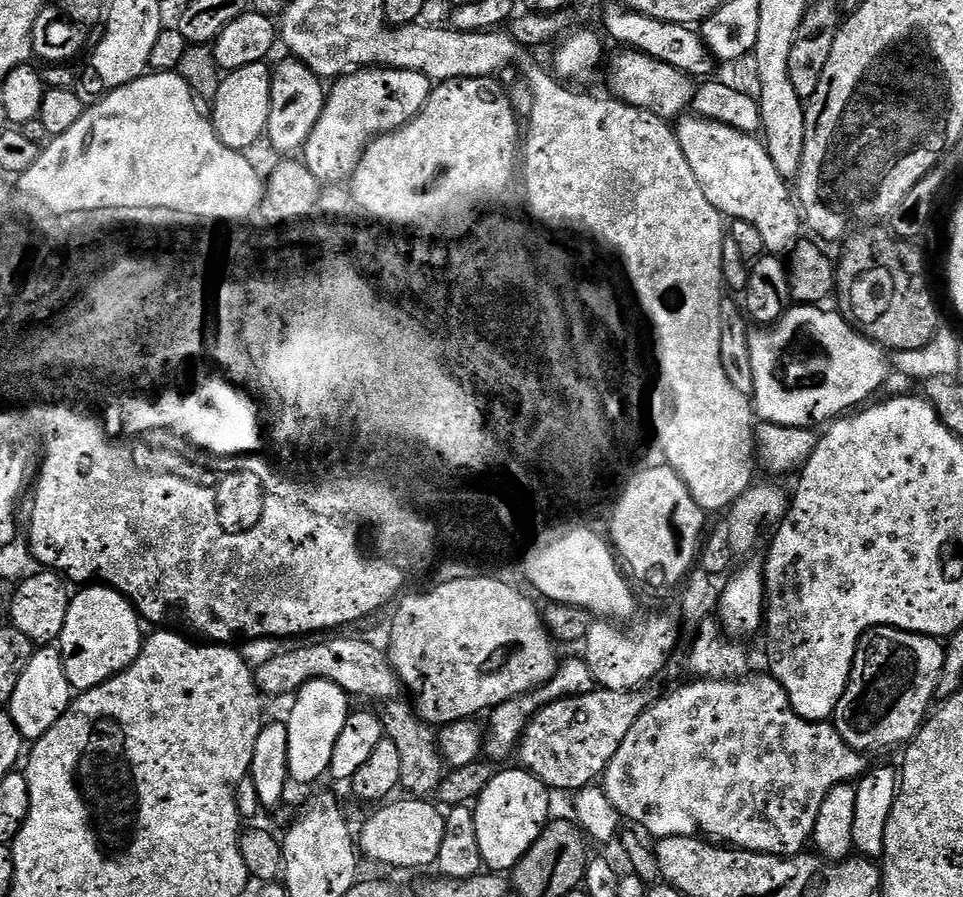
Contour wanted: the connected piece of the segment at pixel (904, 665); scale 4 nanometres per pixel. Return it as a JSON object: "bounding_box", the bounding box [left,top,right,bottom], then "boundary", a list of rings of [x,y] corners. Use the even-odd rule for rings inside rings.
{"bounding_box":[834,628,945,754],"boundary":[[[873,628],[865,632],[852,663],[846,694],[842,694],[842,702],[838,702],[834,717],[838,734],[842,734],[844,741],[865,754],[871,753],[871,748],[907,745],[923,728],[933,707],[932,700],[937,699],[936,687],[944,669],[944,649],[945,645],[935,636],[920,636],[917,632],[904,632],[900,628]]]}

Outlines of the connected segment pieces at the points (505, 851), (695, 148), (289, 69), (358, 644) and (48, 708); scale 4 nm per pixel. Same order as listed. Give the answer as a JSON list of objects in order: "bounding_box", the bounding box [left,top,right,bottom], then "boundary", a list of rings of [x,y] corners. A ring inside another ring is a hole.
[{"bounding_box":[474,766,550,874],"boundary":[[[520,766],[515,767],[505,772],[497,771],[474,801],[474,830],[478,834],[480,859],[485,869],[496,874],[511,873],[550,823],[550,789],[531,772]]]},{"bounding_box":[674,114,802,253],"boundary":[[[695,114],[679,117],[675,121],[674,131],[678,146],[682,146],[684,160],[690,162],[690,170],[694,170],[694,178],[698,178],[698,186],[702,186],[702,194],[706,194],[710,206],[717,208],[729,221],[750,222],[762,234],[762,242],[769,253],[791,253],[802,236],[802,213],[794,199],[789,181],[784,180],[782,174],[778,174],[778,166],[774,166],[763,143],[753,133],[739,132],[722,122],[707,120]]]},{"bounding_box":[266,59,326,154],"boundary":[[[287,59],[272,68],[270,118],[268,119],[266,140],[267,143],[272,143],[272,148],[276,152],[296,154],[303,149],[306,138],[310,138],[310,130],[314,130],[314,122],[318,122],[318,118],[322,114],[326,84],[300,60]]]},{"bounding_box":[255,634,402,702],"boundary":[[[336,634],[331,638],[321,639],[324,641],[313,648],[296,648],[293,652],[270,657],[261,668],[255,669],[257,688],[265,697],[284,696],[287,692],[299,692],[300,687],[308,680],[332,680],[342,686],[342,690],[352,698],[361,696],[364,700],[378,700],[377,702],[397,699],[401,695],[402,685],[385,649],[375,648],[368,640],[344,635],[348,634]]]},{"bounding_box":[6,646,74,742],"boundary":[[[44,646],[33,651],[26,670],[22,670],[22,678],[18,678],[18,687],[14,689],[6,711],[25,741],[35,742],[44,737],[46,730],[50,730],[62,714],[66,714],[73,699],[74,689],[64,673],[64,662],[59,651],[55,647]]]}]

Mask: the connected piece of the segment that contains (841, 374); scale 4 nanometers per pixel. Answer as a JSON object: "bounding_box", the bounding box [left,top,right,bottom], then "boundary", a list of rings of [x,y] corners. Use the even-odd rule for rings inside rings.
{"bounding_box":[750,304,890,429],"boundary":[[[794,304],[775,324],[751,329],[750,366],[753,367],[753,413],[759,421],[782,427],[815,429],[867,403],[876,394],[890,371],[887,351],[852,327],[835,309],[813,304]]]}

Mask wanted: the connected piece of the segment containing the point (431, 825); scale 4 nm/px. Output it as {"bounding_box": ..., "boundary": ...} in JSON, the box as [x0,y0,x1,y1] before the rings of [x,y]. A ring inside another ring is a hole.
{"bounding_box":[358,799,446,868],"boundary":[[[393,799],[383,806],[377,807],[380,809],[378,809],[360,828],[360,838],[358,834],[359,851],[363,853],[363,855],[365,852],[370,859],[377,860],[380,864],[389,864],[392,868],[424,868],[427,864],[428,867],[435,865],[438,849],[442,846],[442,834],[446,832],[446,822],[444,821],[445,813],[441,811],[431,799],[405,799],[406,800]]]}

